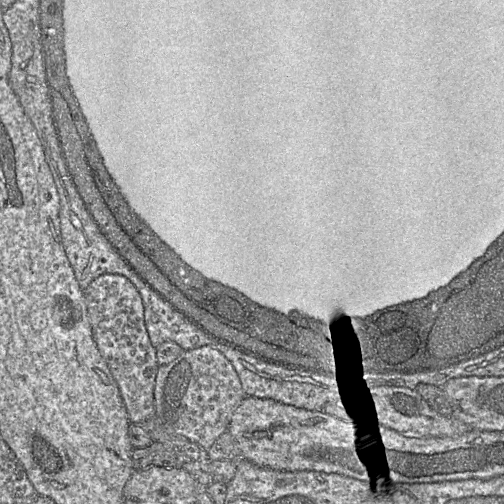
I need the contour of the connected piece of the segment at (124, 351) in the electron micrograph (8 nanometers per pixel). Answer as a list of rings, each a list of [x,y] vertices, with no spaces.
[[[102,274],[83,290],[93,338],[117,382],[130,423],[143,427],[152,441],[166,446],[177,459],[179,468],[192,475],[200,488],[214,482],[209,471],[207,451],[187,438],[169,434],[160,426],[155,412],[154,386],[158,370],[156,348],[152,346],[144,322],[144,307],[135,286],[124,276]]]

